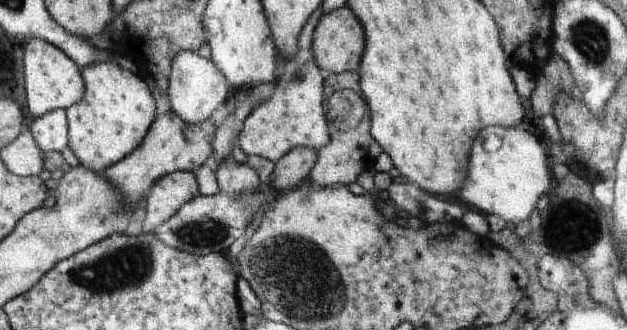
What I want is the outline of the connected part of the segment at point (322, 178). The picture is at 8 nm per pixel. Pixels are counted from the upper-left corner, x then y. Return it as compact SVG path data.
M366 110L357 127L348 129L348 131L340 131L340 133L332 133L332 141L316 151L317 160L311 169L308 180L319 186L331 186L334 184L348 186L350 183L357 181L357 177L362 171L374 168L376 158L383 152L383 149L370 135L370 124L371 114Z

